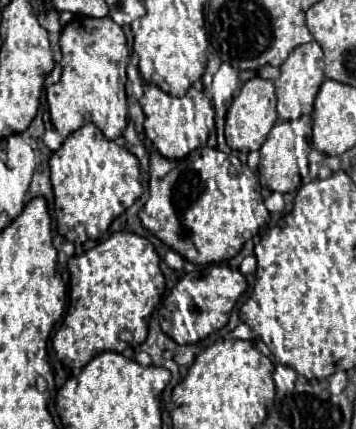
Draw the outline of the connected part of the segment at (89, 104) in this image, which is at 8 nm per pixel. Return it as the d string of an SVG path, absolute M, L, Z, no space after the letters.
M74 17L62 31L62 77L46 89L48 109L56 131L62 137L78 131L86 123L94 123L106 139L118 139L128 123L126 101L126 65L129 47L120 25L110 17Z

